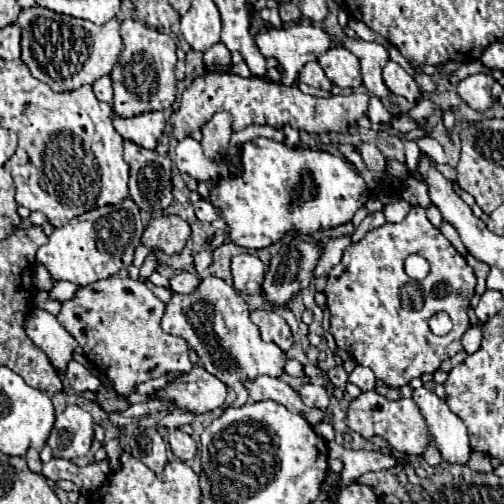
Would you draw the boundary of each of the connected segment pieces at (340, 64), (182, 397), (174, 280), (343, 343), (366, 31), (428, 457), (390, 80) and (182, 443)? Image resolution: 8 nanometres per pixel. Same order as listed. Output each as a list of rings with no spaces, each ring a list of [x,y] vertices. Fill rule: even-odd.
[[[333,46],[325,54],[321,54],[319,64],[325,76],[339,88],[359,88],[363,84],[359,60],[343,46]]]
[[[195,366],[193,372],[179,376],[165,390],[159,390],[157,396],[171,400],[181,410],[203,414],[225,404],[227,386],[205,368]]]
[[[181,270],[181,272],[175,272],[169,282],[171,282],[171,290],[173,292],[177,292],[177,294],[189,294],[189,292],[193,292],[193,288],[197,288],[199,278],[193,276],[191,272]]]
[[[413,206],[403,222],[383,224],[381,228],[371,230],[359,244],[351,244],[343,252],[343,260],[337,266],[333,266],[325,286],[327,308],[331,312],[329,330],[339,350],[349,352],[357,364],[371,368],[377,380],[385,382],[391,388],[401,388],[407,386],[413,378],[419,378],[427,372],[433,374],[435,370],[439,370],[443,360],[453,358],[457,352],[463,350],[461,336],[469,328],[467,310],[473,294],[475,294],[473,268],[451,246],[451,242],[437,228],[433,228],[433,224],[429,224],[425,210]],[[411,254],[419,254],[431,264],[431,272],[421,282],[415,282],[403,270],[405,258]],[[437,312],[447,312],[453,320],[453,330],[447,336],[435,336],[429,328],[429,320]]]
[[[349,18],[348,26],[351,27],[357,36],[368,42],[377,42],[383,46],[387,45],[389,42],[385,40],[379,34],[373,32],[370,28],[368,28],[363,22],[359,22],[357,20],[353,20],[353,18]]]
[[[429,444],[429,448],[425,450],[423,458],[425,458],[425,462],[431,464],[431,466],[441,466],[441,464],[443,464],[443,458],[441,458],[441,454],[439,454],[439,450],[437,450],[435,444]]]
[[[389,60],[383,68],[383,80],[385,80],[385,86],[391,90],[391,94],[397,94],[397,96],[403,96],[407,98],[409,102],[417,100],[421,96],[419,92],[419,86],[415,84],[413,76],[409,76],[397,62]]]
[[[179,428],[169,434],[169,446],[171,446],[173,454],[183,462],[193,460],[197,456],[197,442]]]

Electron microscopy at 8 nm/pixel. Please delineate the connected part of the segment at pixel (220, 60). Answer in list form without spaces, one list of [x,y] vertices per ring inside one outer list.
[[[223,42],[215,44],[213,48],[209,48],[209,52],[203,54],[203,60],[207,66],[211,64],[221,64],[221,66],[229,66],[231,64],[231,52],[225,48]]]

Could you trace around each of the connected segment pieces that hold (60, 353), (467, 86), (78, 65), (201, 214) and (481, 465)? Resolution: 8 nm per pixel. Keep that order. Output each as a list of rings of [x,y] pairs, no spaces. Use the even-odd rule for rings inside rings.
[[[33,308],[25,318],[25,332],[35,342],[35,346],[39,346],[49,356],[51,364],[59,372],[65,372],[77,342],[57,322],[57,318],[41,308]]]
[[[483,70],[479,74],[471,74],[467,78],[463,78],[457,86],[459,96],[473,108],[473,110],[487,110],[493,104],[491,98],[491,86],[493,86],[493,76],[489,70]]]
[[[33,6],[21,10],[17,24],[21,28],[21,60],[27,64],[31,74],[45,82],[53,92],[71,92],[97,82],[101,76],[111,72],[123,48],[119,20],[115,18],[103,26],[95,26],[87,20],[61,16],[49,8]]]
[[[199,200],[199,202],[195,204],[195,216],[197,216],[201,222],[213,222],[213,220],[219,218],[219,210],[217,210],[211,202]]]
[[[473,452],[469,462],[467,462],[469,468],[477,470],[477,472],[493,472],[493,466],[491,466],[491,458],[485,454],[485,452]]]

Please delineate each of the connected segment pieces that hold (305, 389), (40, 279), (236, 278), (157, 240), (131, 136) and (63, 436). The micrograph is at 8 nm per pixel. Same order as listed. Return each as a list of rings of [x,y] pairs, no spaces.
[[[305,382],[297,390],[297,394],[299,394],[299,398],[303,400],[305,406],[319,408],[319,410],[325,410],[329,406],[329,396],[327,396],[327,390],[323,386],[315,386],[311,382]]]
[[[37,264],[37,266],[35,266],[35,286],[41,288],[41,290],[51,290],[53,284],[55,284],[55,282],[49,280],[49,272],[47,272],[41,264]]]
[[[239,254],[231,258],[233,286],[241,294],[259,294],[265,276],[263,262],[253,254]]]
[[[159,216],[149,222],[143,232],[143,244],[151,250],[163,250],[167,254],[177,254],[185,246],[191,228],[179,216]]]
[[[147,112],[145,116],[133,116],[129,120],[113,116],[113,126],[125,140],[141,148],[155,150],[165,128],[165,116],[163,112]]]
[[[67,406],[65,412],[57,416],[47,444],[53,448],[55,458],[73,460],[89,452],[93,434],[93,416],[79,406]]]

